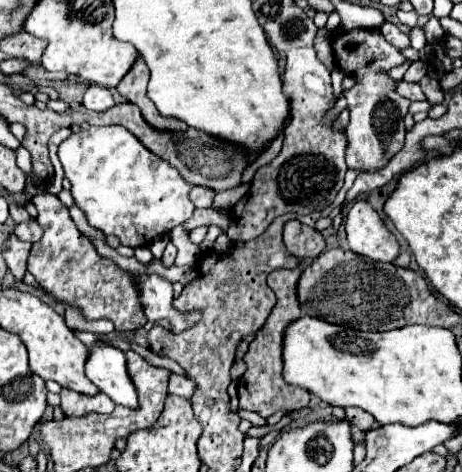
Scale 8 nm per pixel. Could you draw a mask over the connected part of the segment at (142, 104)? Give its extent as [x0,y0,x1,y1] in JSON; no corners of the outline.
[117,55,181,131]

